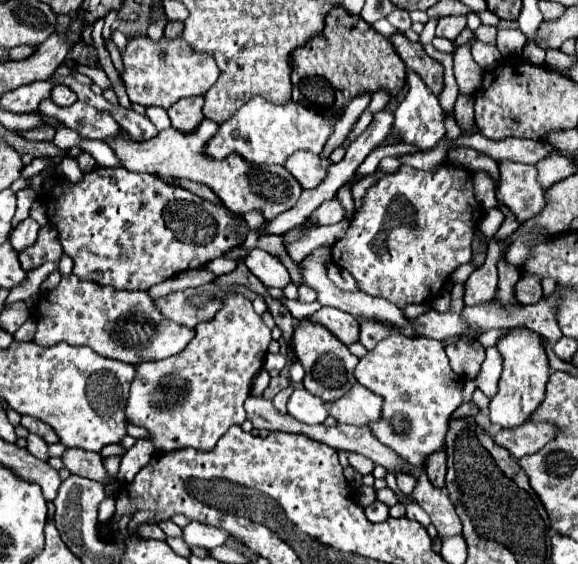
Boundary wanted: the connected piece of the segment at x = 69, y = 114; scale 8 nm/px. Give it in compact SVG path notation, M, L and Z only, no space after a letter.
M50 97L46 101L40 101L38 107L40 113L54 117L56 121L64 123L66 127L74 129L76 133L80 133L86 139L112 139L120 135L120 125L116 125L116 121L112 119L112 115L108 113L100 113L94 107L76 101L70 107L58 107Z

